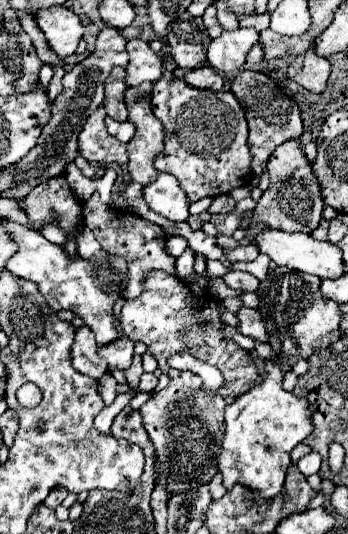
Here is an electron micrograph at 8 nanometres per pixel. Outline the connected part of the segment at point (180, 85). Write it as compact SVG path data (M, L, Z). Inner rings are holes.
M169 70L163 72L161 80L155 82L153 94L151 94L151 108L153 114L163 122L165 126L165 148L155 158L155 168L159 172L173 174L181 188L187 192L189 202L197 202L203 196L221 196L229 194L233 188L247 186L253 180L251 172L251 160L253 154L247 146L247 120L245 110L239 104L239 100L233 96L233 92L203 92L199 88L191 88L185 80L175 78Z

